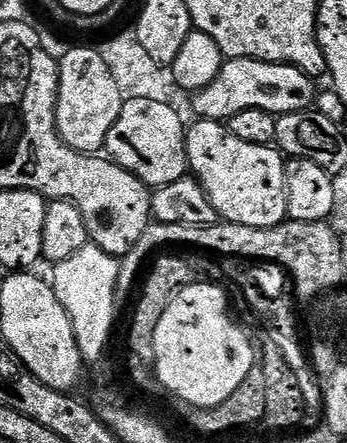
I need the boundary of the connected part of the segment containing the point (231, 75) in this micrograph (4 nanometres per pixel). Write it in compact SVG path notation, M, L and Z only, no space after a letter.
M226 59L225 65L215 74L215 82L203 90L192 93L193 108L203 120L228 122L239 110L267 110L274 116L304 112L314 107L318 85L314 77L303 74L289 64L272 64L266 60Z

